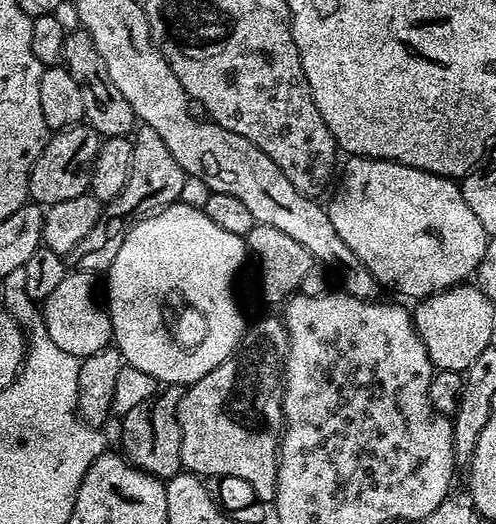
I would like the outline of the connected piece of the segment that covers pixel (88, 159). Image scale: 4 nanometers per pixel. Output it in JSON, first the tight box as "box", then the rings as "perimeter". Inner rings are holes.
{"box":[29,124,100,208],"perimeter":[[[85,124],[53,131],[47,137],[44,152],[40,152],[30,173],[29,201],[37,202],[39,206],[45,208],[52,204],[60,204],[60,200],[72,200],[72,196],[87,193],[99,145],[100,135]]]}

